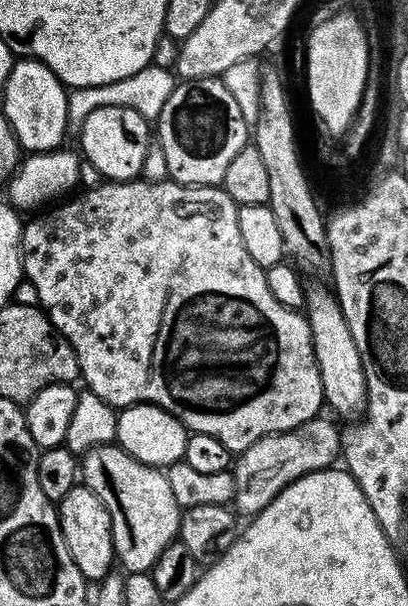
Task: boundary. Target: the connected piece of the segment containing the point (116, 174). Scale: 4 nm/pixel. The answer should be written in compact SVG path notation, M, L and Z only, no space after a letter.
M108 105L92 109L80 126L82 132L81 154L96 169L100 169L103 180L121 181L136 179L143 174L142 166L146 163L146 154L152 151L152 127L145 117L135 109Z

